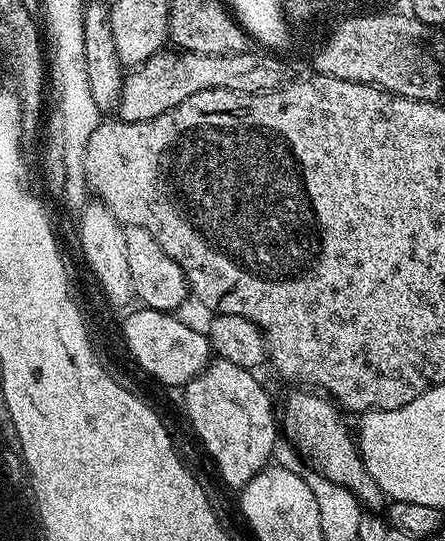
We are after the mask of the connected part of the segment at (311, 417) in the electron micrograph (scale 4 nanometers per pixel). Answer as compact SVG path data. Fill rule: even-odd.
M295 391L297 392L293 393L283 406L281 426L284 435L286 432L290 438L288 441L300 452L302 459L321 476L352 492L360 491L359 484L366 484L371 490L376 489L377 483L362 462L358 445L354 437L352 440L338 405L325 394L308 396L305 393L308 391Z

